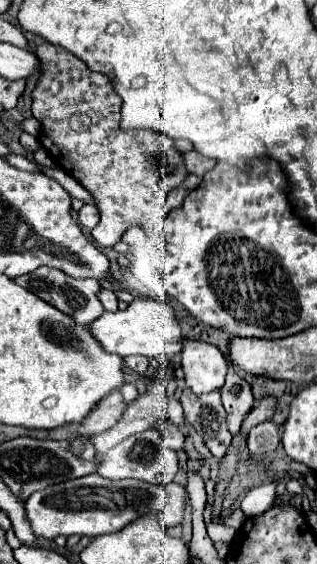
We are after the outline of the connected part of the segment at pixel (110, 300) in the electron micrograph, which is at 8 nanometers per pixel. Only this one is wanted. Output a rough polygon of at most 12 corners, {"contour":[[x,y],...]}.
{"contour":[[101,287],[99,301],[107,311],[117,311],[113,291]]}

